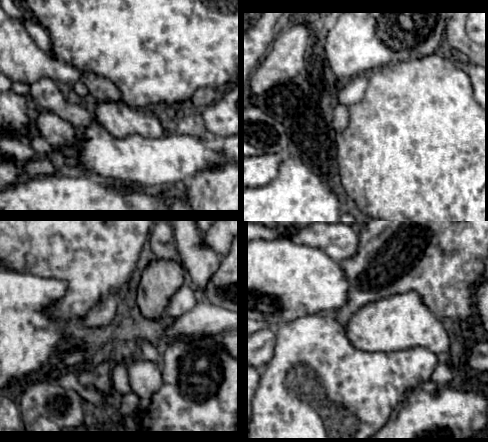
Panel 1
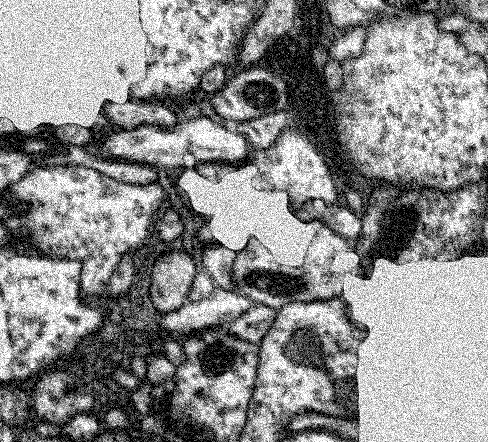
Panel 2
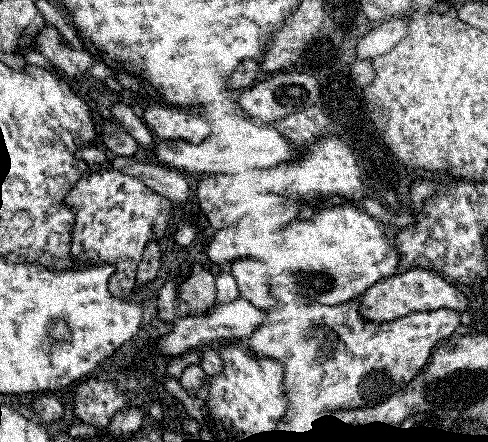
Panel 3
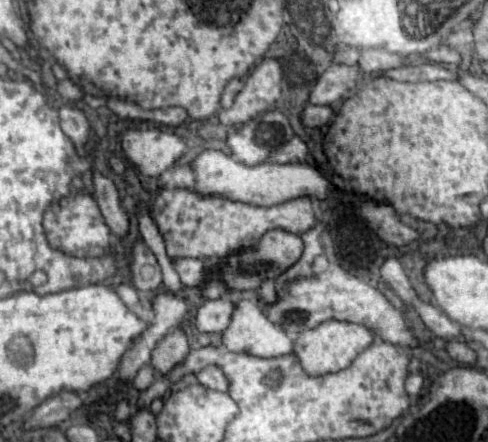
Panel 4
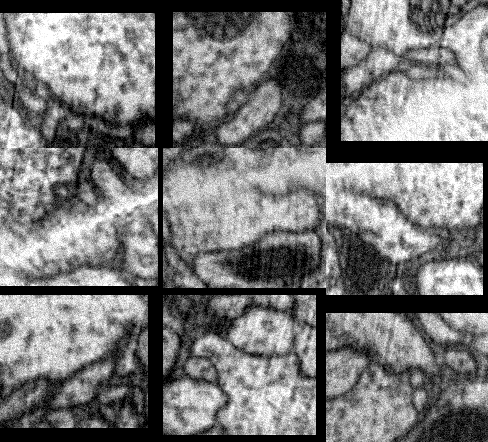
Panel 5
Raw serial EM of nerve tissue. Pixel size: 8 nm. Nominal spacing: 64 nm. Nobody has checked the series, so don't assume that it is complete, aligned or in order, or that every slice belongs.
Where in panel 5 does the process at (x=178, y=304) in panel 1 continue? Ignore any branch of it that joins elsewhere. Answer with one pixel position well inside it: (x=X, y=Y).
(x=227, y=306)

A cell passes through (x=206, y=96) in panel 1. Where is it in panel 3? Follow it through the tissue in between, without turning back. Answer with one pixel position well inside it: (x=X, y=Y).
(x=244, y=78)

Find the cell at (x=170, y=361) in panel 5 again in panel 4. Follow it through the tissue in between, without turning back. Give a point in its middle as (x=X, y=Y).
(x=172, y=351)

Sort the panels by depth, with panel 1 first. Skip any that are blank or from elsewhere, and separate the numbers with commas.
1, 2, 3, 4, 5

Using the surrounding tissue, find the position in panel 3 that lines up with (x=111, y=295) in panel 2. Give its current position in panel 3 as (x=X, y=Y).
(x=136, y=297)

